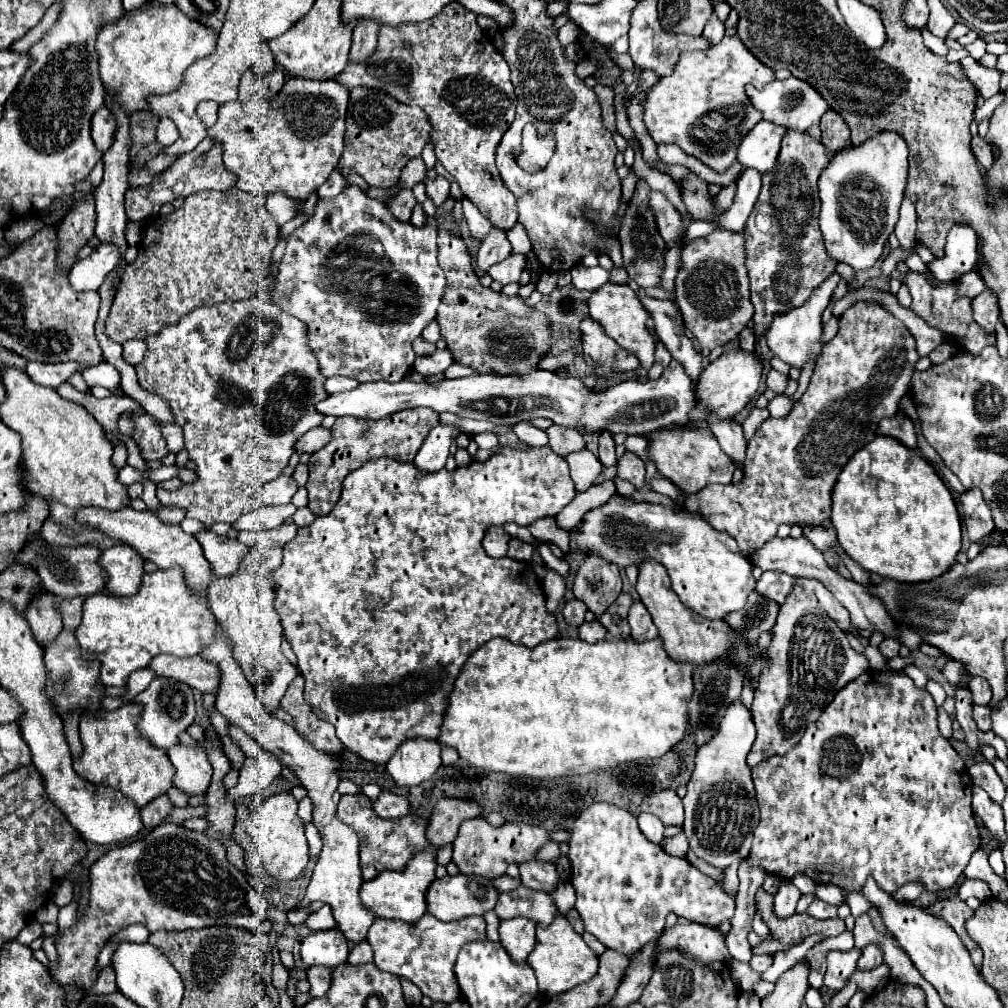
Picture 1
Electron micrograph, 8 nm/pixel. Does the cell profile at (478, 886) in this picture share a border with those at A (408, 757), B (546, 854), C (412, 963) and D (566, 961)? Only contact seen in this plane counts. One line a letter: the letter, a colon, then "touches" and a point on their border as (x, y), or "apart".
A: apart
B: apart
C: touches (451, 921)
D: apart

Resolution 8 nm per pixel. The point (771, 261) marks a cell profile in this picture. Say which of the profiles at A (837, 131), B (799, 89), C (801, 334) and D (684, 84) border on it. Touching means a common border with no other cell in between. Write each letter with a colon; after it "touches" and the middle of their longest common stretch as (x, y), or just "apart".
A: touches (825, 147)
B: touches (797, 129)
C: touches (800, 305)
D: apart

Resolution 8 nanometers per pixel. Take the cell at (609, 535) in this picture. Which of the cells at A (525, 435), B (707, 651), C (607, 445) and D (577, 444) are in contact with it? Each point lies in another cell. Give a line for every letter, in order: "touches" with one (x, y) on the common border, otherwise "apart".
A: apart
B: touches (677, 594)
C: apart
D: apart

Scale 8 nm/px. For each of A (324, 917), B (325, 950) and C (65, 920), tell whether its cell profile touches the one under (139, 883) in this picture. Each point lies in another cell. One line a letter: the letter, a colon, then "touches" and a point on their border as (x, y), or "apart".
A: apart
B: apart
C: touches (68, 927)

